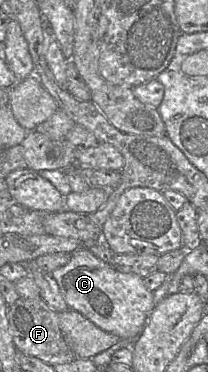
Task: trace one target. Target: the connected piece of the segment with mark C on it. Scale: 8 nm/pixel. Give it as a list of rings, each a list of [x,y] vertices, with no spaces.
[[[83,247],[71,254],[70,261],[54,270],[51,276],[57,282],[69,309],[81,313],[97,327],[118,336],[120,340],[135,340],[142,332],[156,306],[153,292],[146,288],[142,277],[133,273],[119,272],[110,264],[96,257],[87,247]]]

